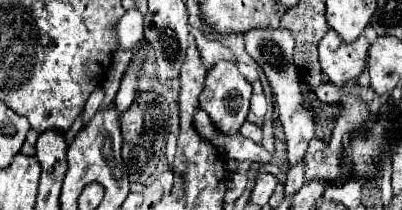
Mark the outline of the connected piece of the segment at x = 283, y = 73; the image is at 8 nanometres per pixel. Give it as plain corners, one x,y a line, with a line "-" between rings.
253,29
253,31
245,33
247,53
263,67
263,71
271,83
271,89
273,89
273,97
275,97
275,103
279,109
279,121
283,125
285,139
287,139
289,169
303,161
307,143
313,139
313,117
301,97
301,87
299,87
301,77
299,77
297,67
293,65
293,45
295,45
295,41
287,29

